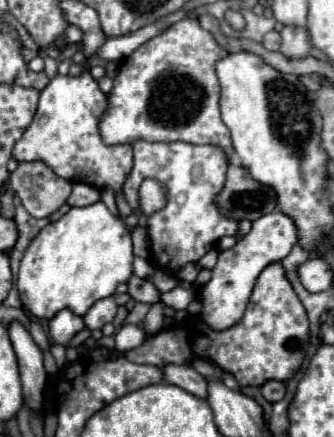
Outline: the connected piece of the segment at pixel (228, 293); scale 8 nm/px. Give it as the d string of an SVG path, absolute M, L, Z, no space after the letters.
M273 211L269 215L259 217L243 239L239 239L231 249L219 251L219 259L217 259L217 265L213 267L211 281L199 289L199 299L203 305L201 319L213 331L231 329L231 325L237 325L245 313L247 301L251 297L251 289L259 273L269 263L281 261L295 243L297 243L297 229L293 219L289 219L281 211Z

